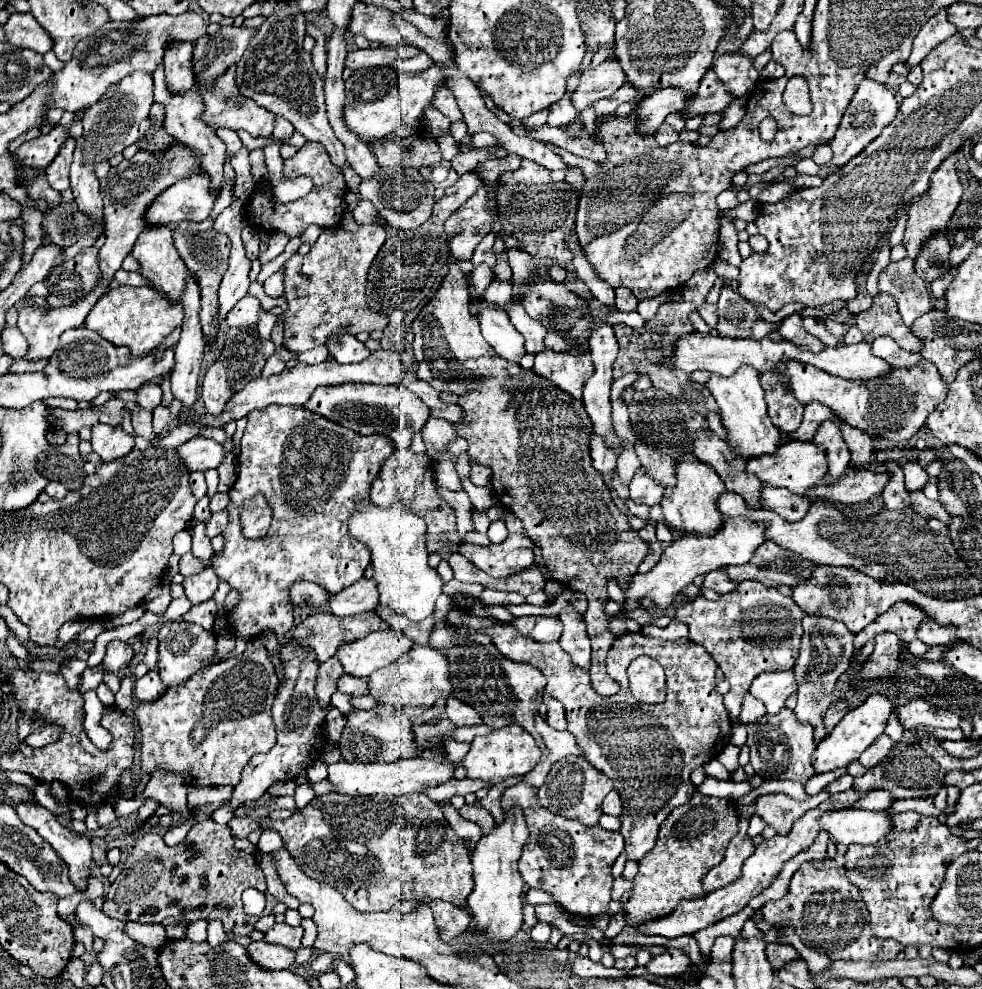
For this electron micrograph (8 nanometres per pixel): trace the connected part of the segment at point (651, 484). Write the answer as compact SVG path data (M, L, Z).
M637 469L631 483L629 483L629 491L631 491L631 499L635 503L643 503L643 505L657 505L661 501L661 495L663 495L663 485L649 477L649 473L645 473L645 469Z

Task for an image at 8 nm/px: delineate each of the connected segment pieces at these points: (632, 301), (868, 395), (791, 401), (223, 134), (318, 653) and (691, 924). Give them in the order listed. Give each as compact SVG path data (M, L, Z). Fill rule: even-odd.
M617 287L615 289L615 309L635 311L635 307L637 307L637 299L633 297L633 293L627 287Z
M921 359L913 367L899 367L893 373L885 373L885 377L875 377L873 381L849 381L833 377L821 369L815 369L813 365L797 361L779 365L779 371L789 377L789 387L803 405L819 401L851 427L857 427L871 437L883 437L889 441L911 439L925 425L927 415L947 397L949 391L949 385L937 373L937 367L927 359Z
M767 371L761 375L761 387L765 389L765 401L769 407L769 417L773 425L781 433L791 433L801 425L801 411L803 405L781 385L781 377L777 373Z
M218 128L216 134L227 145L227 157L231 159L241 148L242 142L237 134L237 132L228 128Z
M375 611L373 613L359 613L359 615L353 615L353 617L335 617L331 613L319 613L319 615L311 615L305 621L301 621L297 625L297 629L293 631L291 641L297 641L301 647L311 649L315 653L315 661L321 665L337 653L339 645L357 641L357 639L367 637L369 633L379 631L379 629L389 629L389 625Z
M855 787L843 791L843 793L835 793L829 801L821 803L819 807L807 811L801 819L797 819L793 823L793 829L789 835L775 835L773 839L767 839L763 841L761 845L755 847L755 853L745 861L743 865L743 877L739 881L735 881L733 885L727 885L727 887L721 887L721 889L715 889L711 891L707 897L703 899L695 899L695 901L683 901L671 915L667 917L661 917L657 921L649 921L647 925L641 925L639 929L647 935L661 935L661 937L667 937L667 939L673 939L673 937L681 937L681 935L691 935L691 933L697 933L701 929L707 929L711 925L715 925L717 921L725 919L725 917L731 917L735 913L739 913L753 897L757 897L763 889L767 889L773 879L779 875L781 867L785 861L789 861L791 857L795 857L797 853L805 851L813 841L815 837L819 835L821 827L819 827L819 817L821 813L825 811L831 811L831 809L845 809L845 807L853 807L859 799L863 797L863 793L855 791Z

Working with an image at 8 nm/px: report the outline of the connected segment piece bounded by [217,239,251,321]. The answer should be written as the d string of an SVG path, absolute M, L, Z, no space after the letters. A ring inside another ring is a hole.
M241 239L233 241L231 247L231 257L229 257L229 269L221 281L219 287L219 315L217 321L223 321L227 317L227 313L235 307L235 303L239 299L243 299L247 295L249 289L249 269L251 269L251 261L245 257L245 247L241 243Z

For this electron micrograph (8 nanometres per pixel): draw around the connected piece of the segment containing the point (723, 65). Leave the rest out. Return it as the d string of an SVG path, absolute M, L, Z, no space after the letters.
M739 53L719 55L713 61L713 71L723 81L723 85L741 99L749 97L761 81L761 73L753 67L753 59Z

